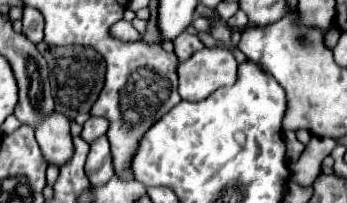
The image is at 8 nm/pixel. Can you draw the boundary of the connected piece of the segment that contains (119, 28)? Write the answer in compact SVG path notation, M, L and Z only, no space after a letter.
M120 20L120 22L116 22L114 26L112 26L112 36L114 38L118 38L118 40L124 40L124 42L132 42L132 40L138 40L140 38L140 32L130 24L130 22L126 22L126 20Z

